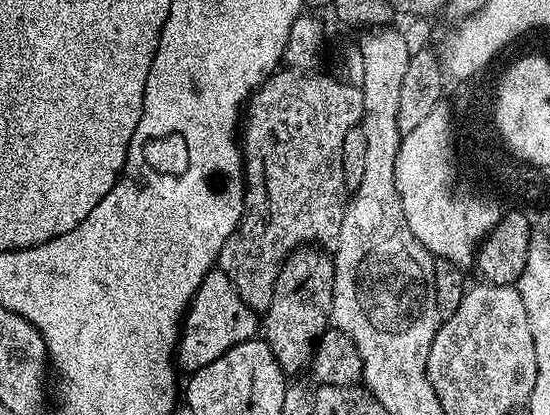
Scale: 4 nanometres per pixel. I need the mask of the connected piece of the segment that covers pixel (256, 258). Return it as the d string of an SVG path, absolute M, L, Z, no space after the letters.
M284 70L276 71L274 76L270 76L266 80L262 86L255 91L255 95L251 97L249 103L245 108L245 123L241 128L241 147L243 149L243 179L245 181L245 187L243 189L243 217L241 218L241 222L239 223L239 227L236 228L235 232L228 238L225 242L225 246L221 246L221 254L219 255L219 259L217 261L217 267L223 271L224 274L229 278L229 282L233 282L233 286L237 290L237 294L242 300L247 303L249 307L253 309L253 311L257 314L266 313L267 307L271 305L271 299L273 298L273 290L275 289L275 283L277 282L277 274L281 270L281 266L287 261L287 257L291 255L292 252L295 251L296 248L300 246L311 246L311 245L319 245L319 246L327 246L332 242L339 239L339 231L341 230L341 218L345 218L345 210L347 209L347 202L349 199L349 189L347 187L347 183L345 182L345 174L343 173L343 163L341 162L341 142L345 142L345 134L349 134L349 130L353 130L363 119L363 89L362 87L346 84L341 79L336 78L334 75L331 76L311 76L315 74L308 74L303 70L286 70L287 72L283 72Z

